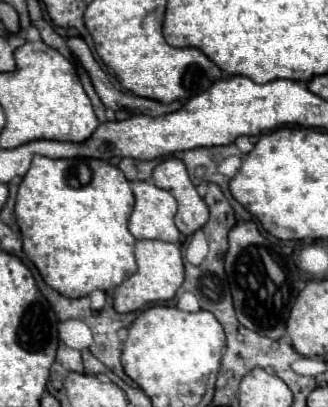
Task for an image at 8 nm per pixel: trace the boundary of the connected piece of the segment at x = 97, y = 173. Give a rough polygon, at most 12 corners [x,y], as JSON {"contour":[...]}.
{"contour":[[34,155],[24,253],[64,297],[136,271],[124,173]]}

